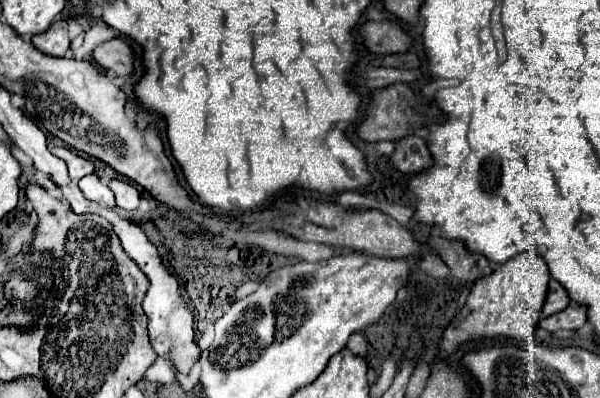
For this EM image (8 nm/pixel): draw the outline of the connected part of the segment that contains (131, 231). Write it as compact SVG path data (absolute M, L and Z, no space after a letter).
M117 213L117 221L113 221L113 225L117 227L117 237L121 241L121 247L127 251L127 255L137 263L137 267L145 273L145 277L149 279L149 289L147 295L143 297L143 311L149 319L147 323L147 331L149 331L149 341L155 349L155 353L159 357L167 357L171 359L173 367L177 373L189 375L191 367L199 361L201 349L197 347L197 339L195 339L195 329L193 329L193 313L187 307L181 291L179 291L179 283L177 279L169 273L167 265L163 263L157 247L151 243L151 239L145 235L145 231L135 225L133 221L121 217Z

